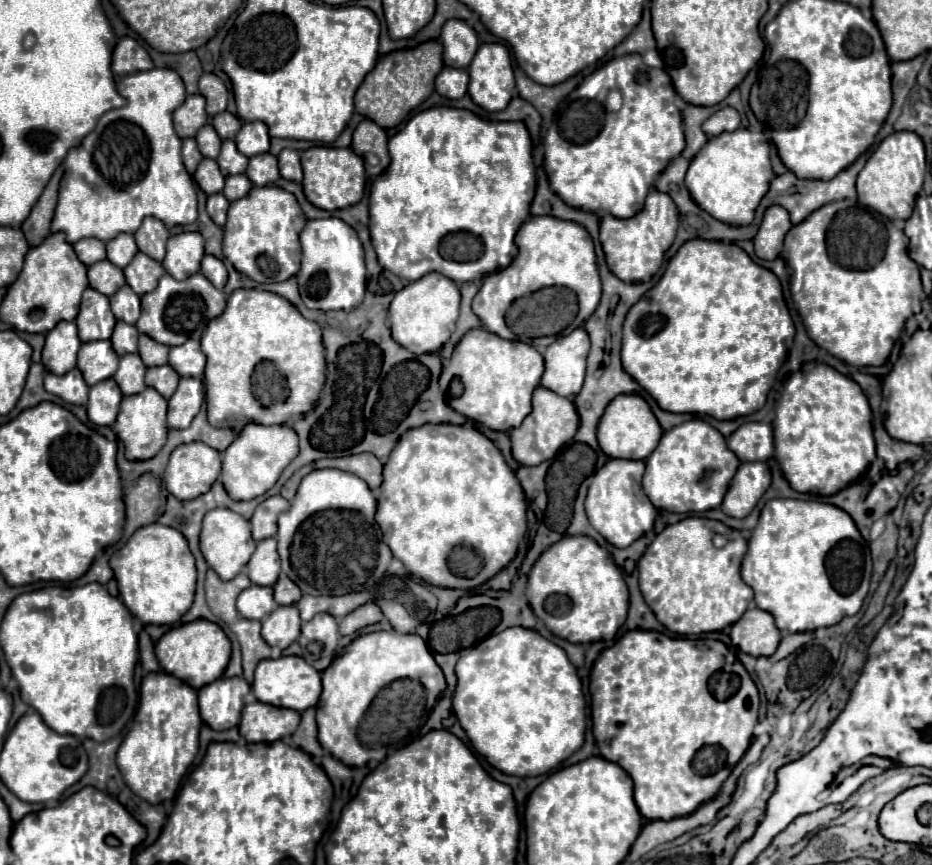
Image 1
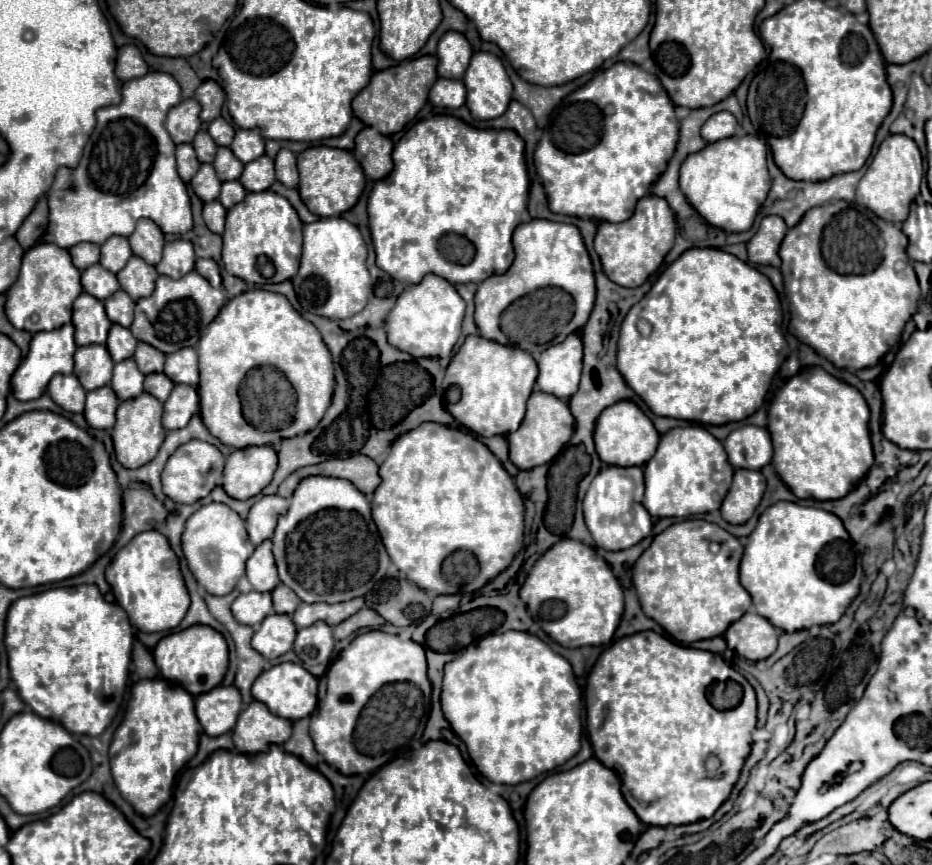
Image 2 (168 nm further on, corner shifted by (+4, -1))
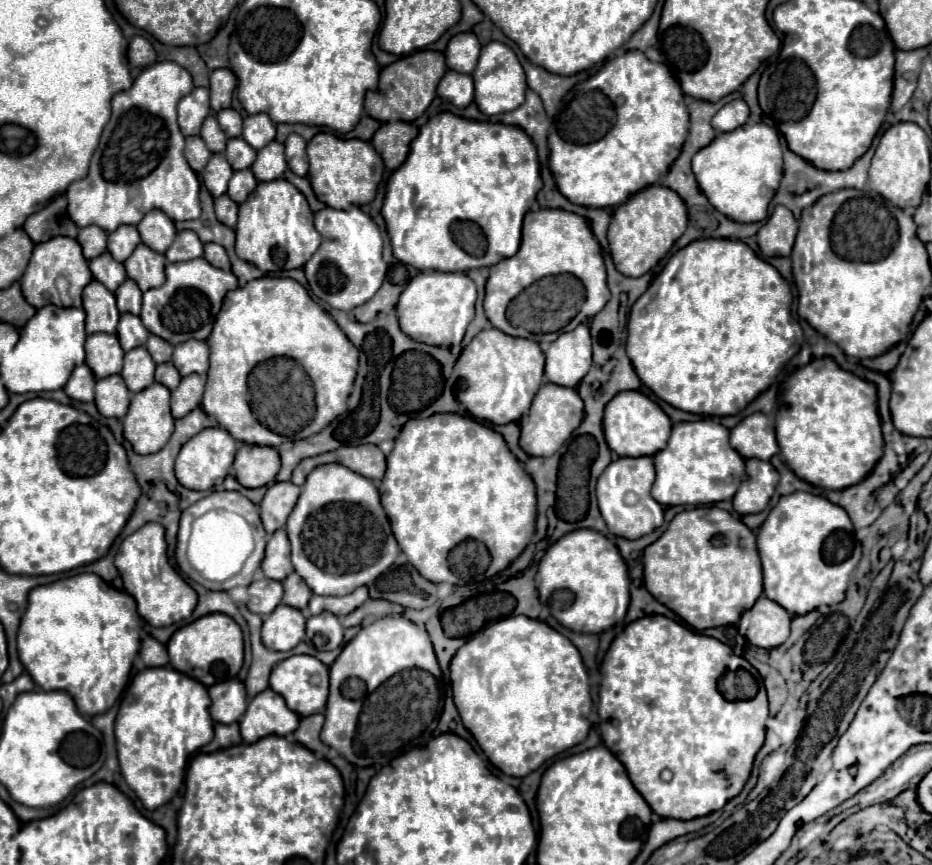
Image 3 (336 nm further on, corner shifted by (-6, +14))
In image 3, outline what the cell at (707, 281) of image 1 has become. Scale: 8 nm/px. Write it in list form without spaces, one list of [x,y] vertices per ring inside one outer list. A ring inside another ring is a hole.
[[[698,239],[698,241],[692,241],[690,245],[686,245],[684,249],[680,249],[676,255],[672,255],[668,259],[666,267],[660,271],[660,275],[652,281],[652,285],[632,305],[627,325],[626,353],[634,365],[640,381],[648,389],[652,389],[656,393],[656,397],[670,403],[672,407],[688,411],[688,413],[698,413],[698,415],[716,415],[716,417],[736,415],[740,409],[744,409],[750,401],[754,401],[760,393],[764,393],[774,383],[782,365],[790,357],[794,357],[802,347],[804,339],[802,339],[800,327],[792,319],[790,305],[792,305],[792,293],[790,293],[790,285],[786,283],[786,279],[770,263],[760,259],[746,243],[732,241],[732,239]]]

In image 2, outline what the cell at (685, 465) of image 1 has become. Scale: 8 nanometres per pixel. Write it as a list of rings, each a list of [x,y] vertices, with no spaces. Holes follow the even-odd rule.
[[[674,428],[660,438],[656,454],[644,466],[646,494],[642,504],[654,518],[686,518],[706,514],[722,506],[722,500],[730,490],[732,476],[734,468],[730,468],[722,444],[706,428]]]

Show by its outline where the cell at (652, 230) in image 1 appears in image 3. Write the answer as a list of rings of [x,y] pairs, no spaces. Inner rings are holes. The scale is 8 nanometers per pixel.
[[[650,185],[636,193],[630,201],[614,209],[610,227],[608,227],[608,243],[610,255],[616,269],[628,277],[640,277],[648,273],[674,245],[674,241],[686,231],[688,215],[686,205],[668,187]]]

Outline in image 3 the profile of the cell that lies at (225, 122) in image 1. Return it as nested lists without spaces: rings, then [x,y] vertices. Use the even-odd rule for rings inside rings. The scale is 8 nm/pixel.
[[[222,109],[218,115],[216,115],[220,127],[224,129],[224,133],[228,137],[240,137],[242,133],[242,117],[238,111],[234,109]]]

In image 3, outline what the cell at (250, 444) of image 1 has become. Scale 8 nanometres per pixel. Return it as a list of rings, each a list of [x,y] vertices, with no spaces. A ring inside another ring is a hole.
[[[242,445],[234,461],[234,477],[244,487],[262,487],[280,471],[280,455],[272,447]]]

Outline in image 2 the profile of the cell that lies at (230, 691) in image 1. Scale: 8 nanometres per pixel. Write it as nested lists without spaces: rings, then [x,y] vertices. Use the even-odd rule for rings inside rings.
[[[218,686],[196,696],[196,716],[208,736],[230,732],[242,710],[242,696],[234,686]]]

